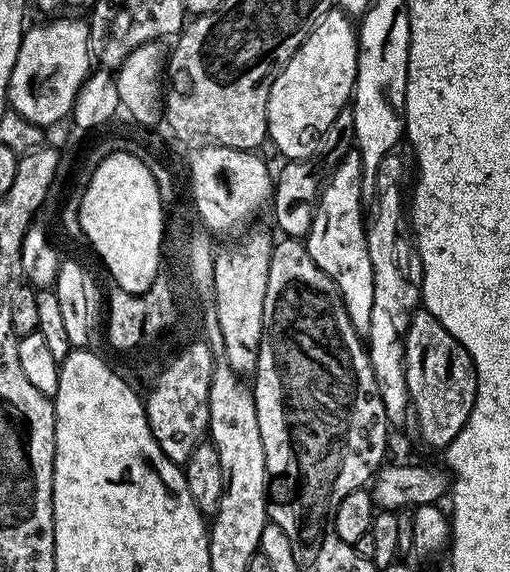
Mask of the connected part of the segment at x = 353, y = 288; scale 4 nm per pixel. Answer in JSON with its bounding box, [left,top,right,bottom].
[304,151,373,335]

